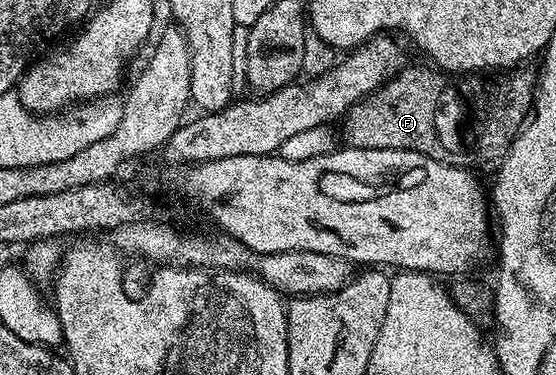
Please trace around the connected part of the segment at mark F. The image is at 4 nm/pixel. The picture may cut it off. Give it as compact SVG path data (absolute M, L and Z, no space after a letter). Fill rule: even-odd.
M405 65L400 73L377 88L373 94L354 103L342 119L345 138L343 141L354 148L422 152L422 156L430 156L430 160L438 160L451 166L477 168L476 166L488 166L491 162L492 165L499 164L510 152L513 140L530 117L536 96L537 71L512 68L501 73L497 82L476 82L471 86L468 83L471 81L457 81L445 71L424 65ZM472 90L476 93L476 115L473 118L472 110L468 107L468 97L471 96Z

